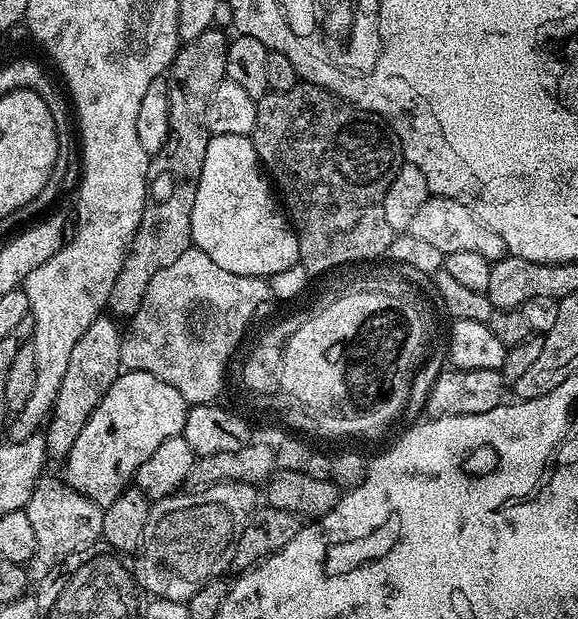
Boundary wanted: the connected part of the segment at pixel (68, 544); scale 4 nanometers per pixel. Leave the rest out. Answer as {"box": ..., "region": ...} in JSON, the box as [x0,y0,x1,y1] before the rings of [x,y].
{"box":[24,479,103,566],"region":[[[39,479],[32,490],[32,498],[28,498],[24,511],[28,514],[28,522],[36,533],[36,556],[46,564],[57,566],[85,548],[93,548],[102,540],[103,505],[92,502],[81,496],[65,479]]]}

